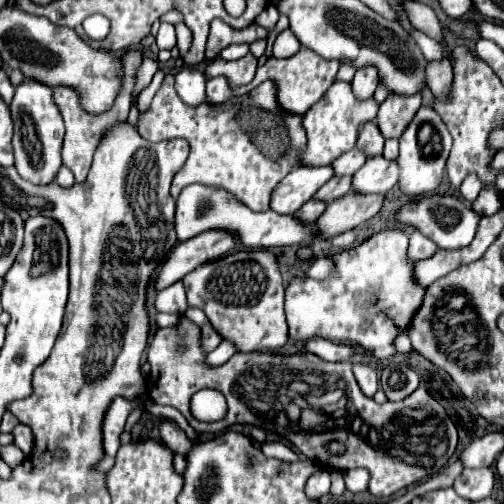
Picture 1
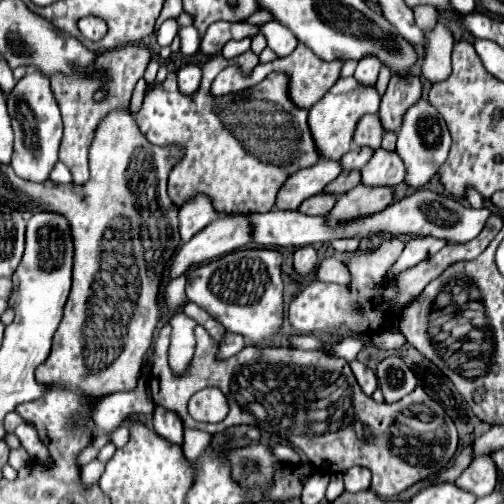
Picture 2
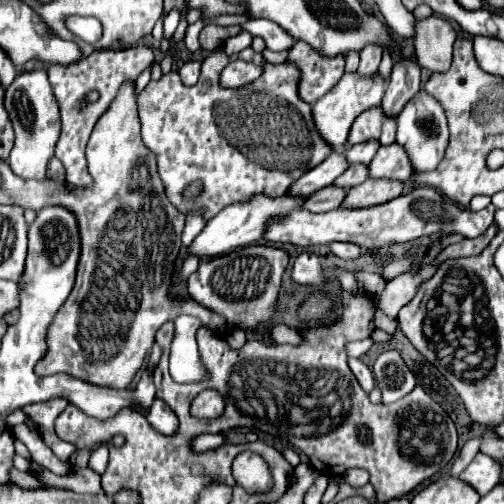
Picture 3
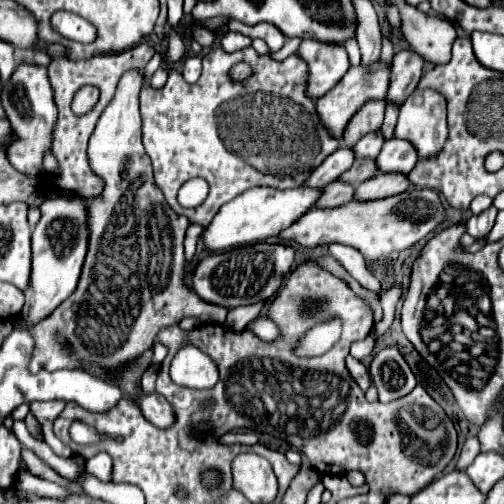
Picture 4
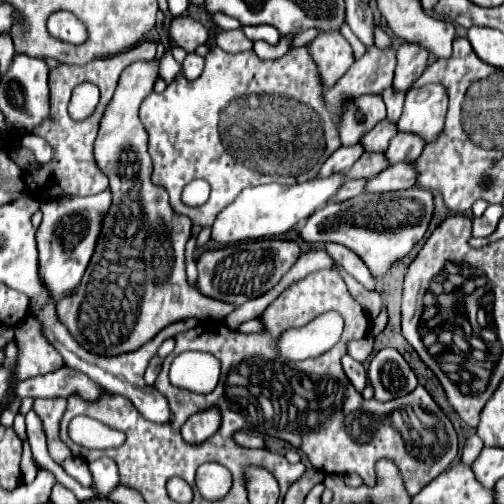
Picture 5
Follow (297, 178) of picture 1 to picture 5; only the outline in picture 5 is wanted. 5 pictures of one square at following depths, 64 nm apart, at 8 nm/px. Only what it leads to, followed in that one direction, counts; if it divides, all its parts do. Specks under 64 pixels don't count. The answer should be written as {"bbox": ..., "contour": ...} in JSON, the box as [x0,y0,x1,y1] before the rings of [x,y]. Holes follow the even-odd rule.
{"bbox":[318,144,364,176],"contour":[[[360,144],[356,146],[342,146],[338,148],[326,162],[324,166],[320,168],[320,174],[318,176],[330,176],[332,172],[348,172],[352,168],[352,164],[364,154],[364,148],[360,148]]]}

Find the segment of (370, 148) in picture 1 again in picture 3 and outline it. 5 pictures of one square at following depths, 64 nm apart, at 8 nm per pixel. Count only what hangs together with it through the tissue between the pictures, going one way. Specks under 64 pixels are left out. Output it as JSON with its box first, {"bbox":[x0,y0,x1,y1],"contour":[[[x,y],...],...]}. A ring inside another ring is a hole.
{"bbox":[348,106,384,146],"contour":[[[380,106],[364,110],[364,114],[360,114],[360,118],[356,118],[356,122],[350,128],[348,144],[352,146],[352,144],[358,144],[370,138],[380,138],[382,120],[384,120],[384,112]]]}

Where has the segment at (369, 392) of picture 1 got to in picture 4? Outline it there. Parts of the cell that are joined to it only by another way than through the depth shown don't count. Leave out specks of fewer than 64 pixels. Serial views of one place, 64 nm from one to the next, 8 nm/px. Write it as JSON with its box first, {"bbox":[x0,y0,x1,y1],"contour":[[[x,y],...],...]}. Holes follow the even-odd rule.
{"bbox":[346,356,370,390],"contour":[[[346,356],[346,368],[348,368],[348,372],[352,374],[352,378],[356,380],[356,384],[358,384],[362,390],[368,390],[368,386],[370,386],[370,374],[368,374],[366,366],[364,366],[360,360],[356,360],[356,358],[352,358],[352,356]]]}

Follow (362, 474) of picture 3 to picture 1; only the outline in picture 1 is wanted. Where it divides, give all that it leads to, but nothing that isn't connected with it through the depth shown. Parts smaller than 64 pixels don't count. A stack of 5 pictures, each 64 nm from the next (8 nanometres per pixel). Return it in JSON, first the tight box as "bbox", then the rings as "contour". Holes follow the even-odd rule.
{"bbox":[344,468,370,492],"contour":[[[354,468],[354,470],[346,470],[344,472],[344,482],[346,482],[346,490],[348,492],[366,492],[368,490],[368,482],[370,482],[370,474],[366,468]]]}

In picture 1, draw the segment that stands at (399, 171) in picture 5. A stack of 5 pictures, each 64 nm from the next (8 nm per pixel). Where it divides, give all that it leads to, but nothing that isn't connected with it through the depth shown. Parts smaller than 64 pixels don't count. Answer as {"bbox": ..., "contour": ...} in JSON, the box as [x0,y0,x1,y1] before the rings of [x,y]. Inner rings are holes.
{"bbox":[316,192,384,238],"contour":[[[348,192],[342,198],[336,198],[328,204],[324,216],[316,220],[320,228],[320,236],[332,238],[346,230],[360,226],[382,210],[384,196],[356,196],[356,192]]]}

